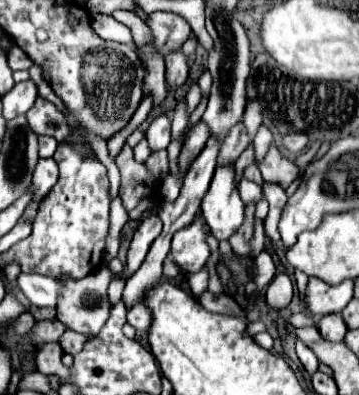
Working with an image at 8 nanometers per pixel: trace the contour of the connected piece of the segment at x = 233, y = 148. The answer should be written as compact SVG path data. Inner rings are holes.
M239 123L225 137L225 143L221 145L221 151L217 155L217 165L233 165L237 157L247 149L247 145L249 145L249 135L243 123Z

